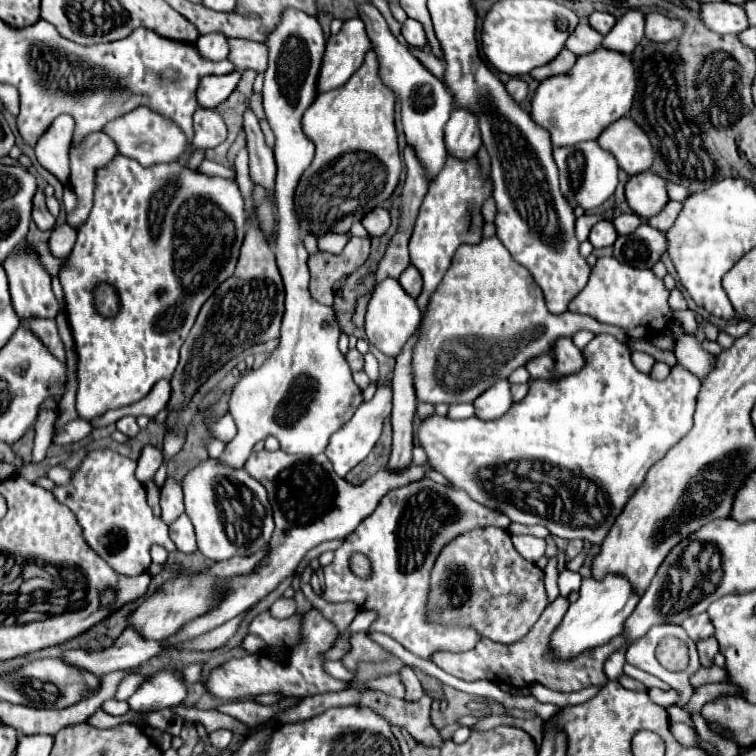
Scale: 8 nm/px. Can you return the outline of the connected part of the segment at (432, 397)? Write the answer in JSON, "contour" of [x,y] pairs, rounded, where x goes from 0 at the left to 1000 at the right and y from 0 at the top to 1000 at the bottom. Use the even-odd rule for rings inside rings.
{"contour":[[[642,315],[628,325],[610,325],[578,386],[570,392],[557,450],[546,466],[552,529],[567,534],[626,532],[636,519],[657,503],[671,500],[697,476],[726,466],[739,444],[758,444],[766,437],[808,442],[821,455],[832,452],[824,434],[803,431],[758,413],[729,415],[700,357],[684,349],[657,315]],[[615,460],[634,460],[634,471],[626,471],[626,463],[620,463],[620,474],[612,471]]]}

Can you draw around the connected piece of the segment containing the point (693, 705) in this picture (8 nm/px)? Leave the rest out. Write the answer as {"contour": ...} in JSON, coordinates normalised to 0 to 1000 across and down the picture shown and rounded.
{"contour":[[[960,902],[935,905],[935,907],[922,910],[922,913],[917,915],[917,921],[914,921],[911,929],[903,934],[903,939],[906,939],[911,947],[917,947],[919,942],[927,939],[927,934],[930,934],[933,929],[943,926],[943,921],[948,921],[948,918],[972,919],[975,915],[978,915],[975,907]]]}

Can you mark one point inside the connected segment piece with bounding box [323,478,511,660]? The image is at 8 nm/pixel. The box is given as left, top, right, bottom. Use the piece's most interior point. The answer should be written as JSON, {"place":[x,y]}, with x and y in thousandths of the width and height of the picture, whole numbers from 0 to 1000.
{"place":[533,710]}

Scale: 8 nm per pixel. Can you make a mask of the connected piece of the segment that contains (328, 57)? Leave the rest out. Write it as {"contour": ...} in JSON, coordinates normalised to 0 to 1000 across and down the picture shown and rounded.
{"contour":[[[478,24],[459,26],[454,37],[433,53],[427,85],[422,93],[419,124],[454,114],[480,85],[480,74],[485,66],[491,66],[491,56]]]}

